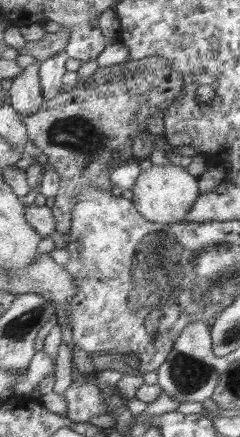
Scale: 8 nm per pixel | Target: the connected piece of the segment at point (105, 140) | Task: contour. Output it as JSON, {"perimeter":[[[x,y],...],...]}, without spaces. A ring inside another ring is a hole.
{"perimeter":[[[161,56],[99,68],[90,80],[87,93],[73,97],[73,105],[45,105],[35,115],[23,116],[30,140],[61,175],[60,192],[52,208],[58,231],[68,235],[82,189],[94,183],[108,191],[114,185],[112,171],[134,157],[133,143],[147,131],[147,121],[151,117],[163,118],[185,92],[184,76]]]}

